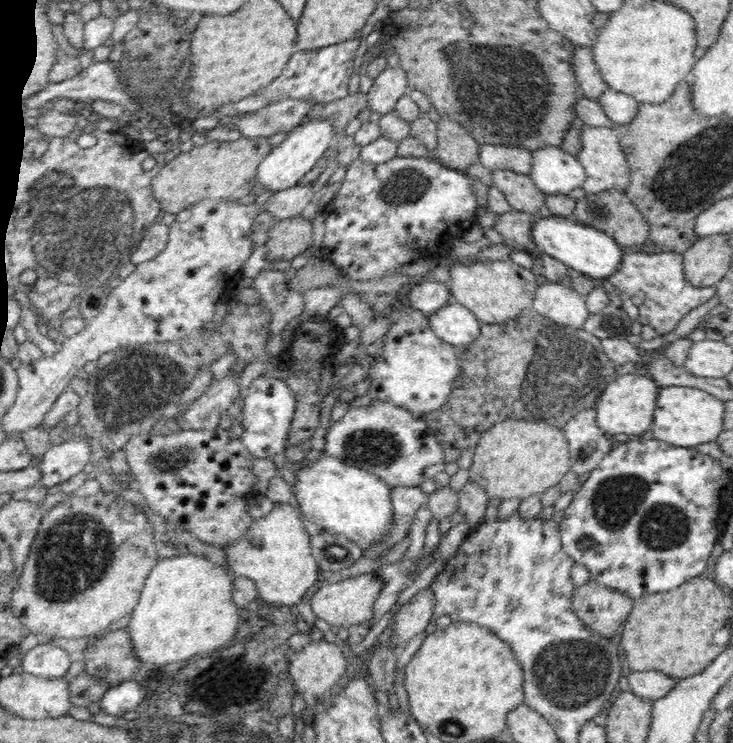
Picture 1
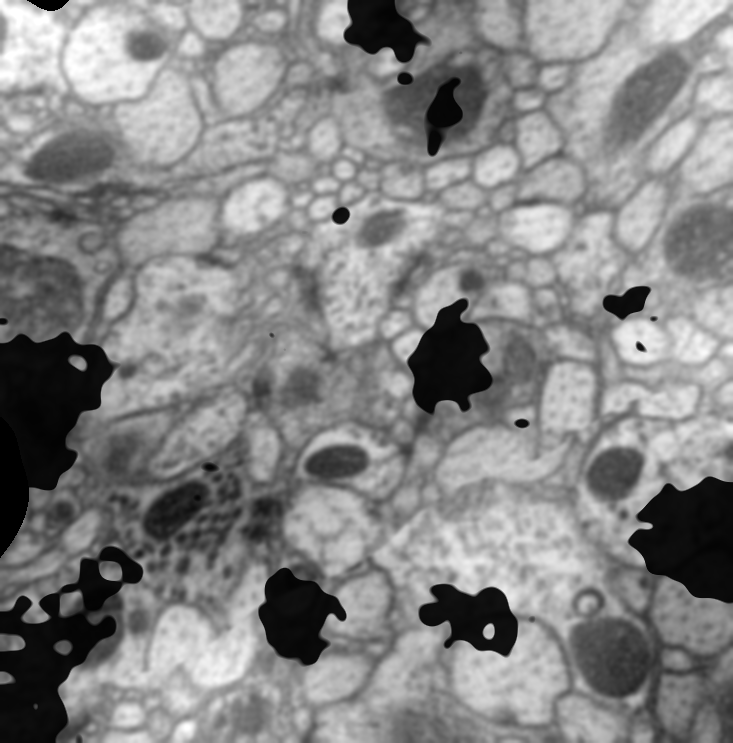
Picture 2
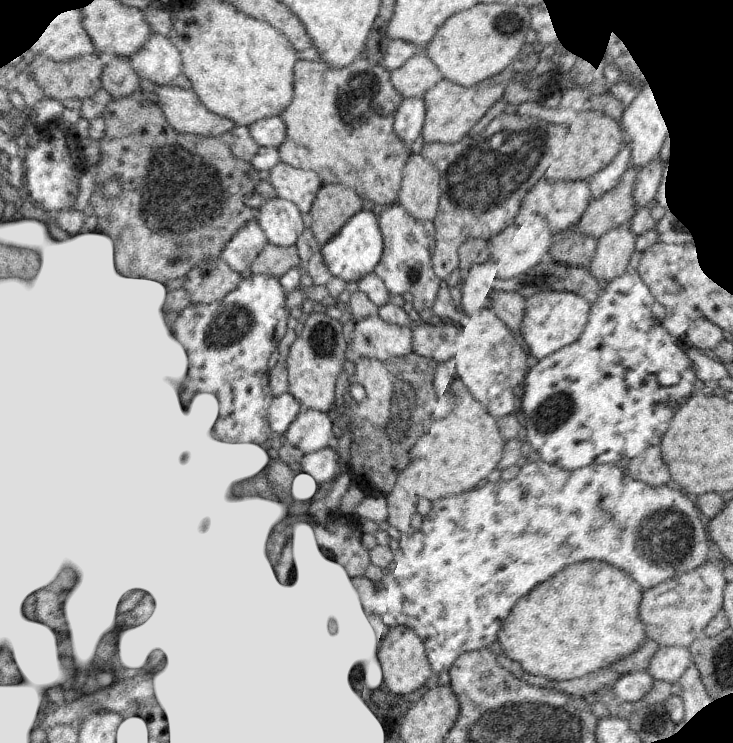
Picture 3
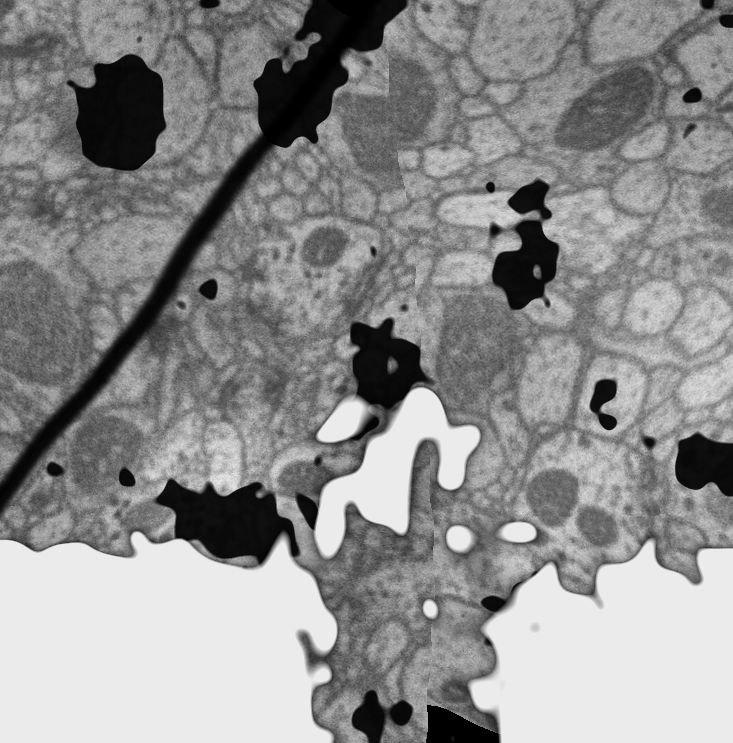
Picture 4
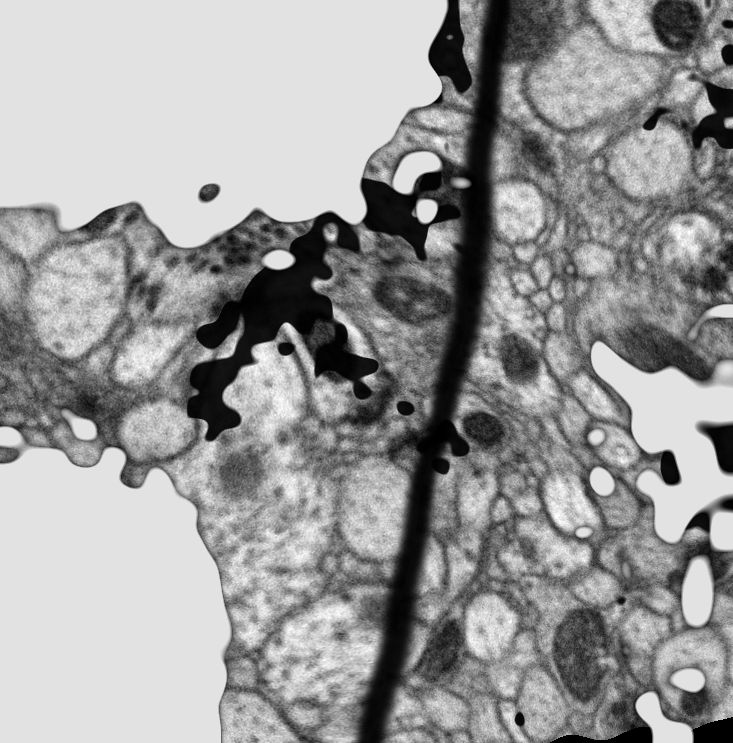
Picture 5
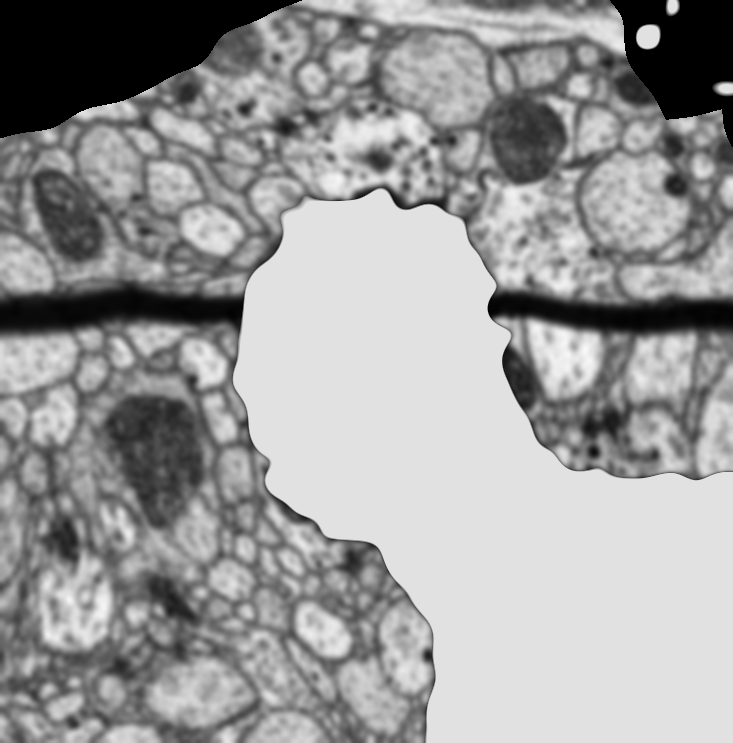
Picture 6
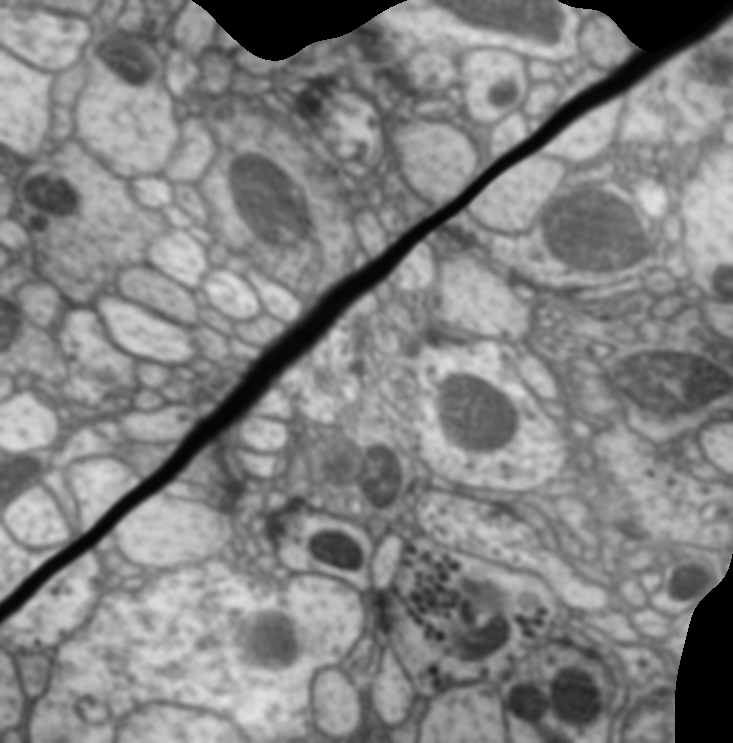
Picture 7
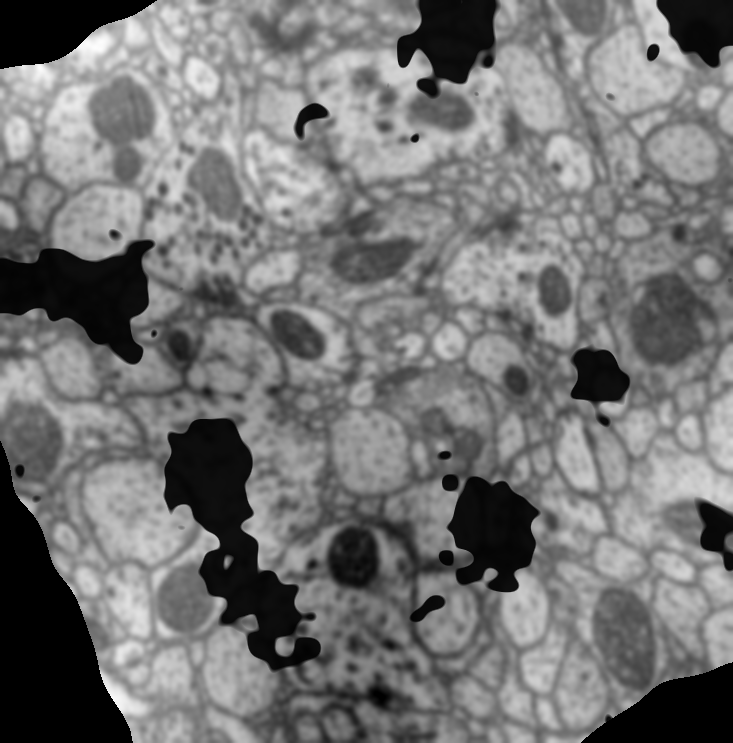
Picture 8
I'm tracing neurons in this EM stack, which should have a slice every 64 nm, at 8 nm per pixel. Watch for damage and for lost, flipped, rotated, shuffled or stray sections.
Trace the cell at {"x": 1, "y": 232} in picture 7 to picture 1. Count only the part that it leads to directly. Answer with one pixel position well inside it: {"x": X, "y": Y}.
{"x": 723, "y": 218}

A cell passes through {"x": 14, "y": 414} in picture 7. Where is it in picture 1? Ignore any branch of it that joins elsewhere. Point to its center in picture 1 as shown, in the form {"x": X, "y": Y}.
{"x": 710, "y": 359}

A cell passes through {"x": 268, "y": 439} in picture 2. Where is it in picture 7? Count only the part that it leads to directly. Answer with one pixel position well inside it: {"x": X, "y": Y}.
{"x": 381, "y": 568}

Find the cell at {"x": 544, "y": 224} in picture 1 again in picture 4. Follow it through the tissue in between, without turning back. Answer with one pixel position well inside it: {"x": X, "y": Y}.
{"x": 496, "y": 210}

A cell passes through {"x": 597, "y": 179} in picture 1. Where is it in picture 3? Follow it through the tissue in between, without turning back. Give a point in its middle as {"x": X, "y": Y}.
{"x": 299, "y": 185}

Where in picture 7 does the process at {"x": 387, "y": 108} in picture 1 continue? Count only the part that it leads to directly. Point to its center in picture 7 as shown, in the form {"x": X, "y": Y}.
{"x": 374, "y": 244}

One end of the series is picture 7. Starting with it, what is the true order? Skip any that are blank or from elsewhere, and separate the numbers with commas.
7, 5, 3, 8, 2, 6, 4, 1

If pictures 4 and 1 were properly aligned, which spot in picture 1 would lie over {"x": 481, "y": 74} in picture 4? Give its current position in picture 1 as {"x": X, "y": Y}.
{"x": 607, "y": 78}

